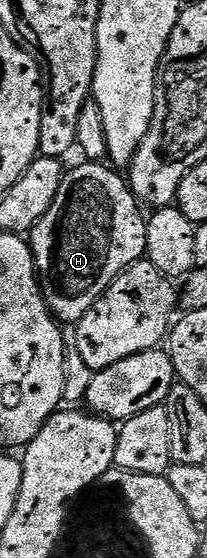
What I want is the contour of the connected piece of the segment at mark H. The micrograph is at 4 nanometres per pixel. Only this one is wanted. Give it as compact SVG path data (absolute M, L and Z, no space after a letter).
M80 162L77 168L69 167L60 179L58 194L54 194L50 210L46 210L46 214L42 214L30 230L30 247L40 281L40 293L57 321L65 325L68 323L68 326L82 319L86 310L90 310L96 299L116 281L116 276L125 272L135 260L145 259L148 250L148 221L145 213L140 213L141 205L133 196L125 177L104 166L100 162Z

